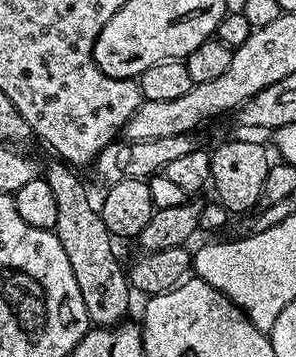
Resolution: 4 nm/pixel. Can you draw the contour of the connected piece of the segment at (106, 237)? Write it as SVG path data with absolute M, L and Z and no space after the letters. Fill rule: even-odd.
M54 160L47 170L45 167L44 177L48 188L52 188L56 196L56 208L58 209L53 231L58 235L60 248L64 248L64 252L68 255L68 264L72 264L72 276L76 276L76 284L80 284L80 296L84 296L84 308L88 308L91 323L98 328L117 326L129 315L126 313L130 310L130 294L132 295L130 279L124 266L122 270L117 256L114 255L115 239L108 232L95 199L94 202L90 199L90 194L86 191L85 184L78 179L78 174L79 171L75 167L61 160Z

